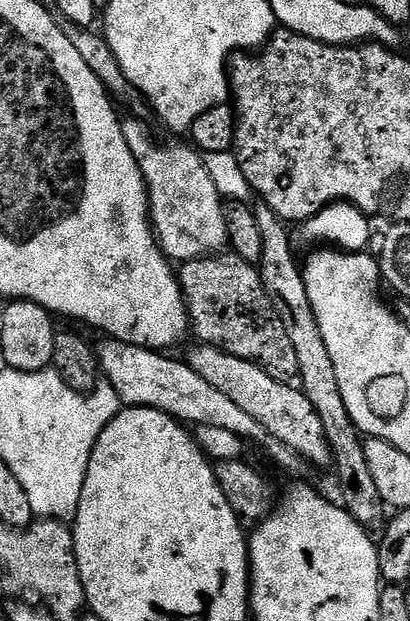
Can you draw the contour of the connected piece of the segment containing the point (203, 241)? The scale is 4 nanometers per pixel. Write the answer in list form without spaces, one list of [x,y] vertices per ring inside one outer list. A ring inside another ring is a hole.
[[[123,122],[125,144],[133,152],[137,164],[143,173],[147,185],[147,204],[151,215],[151,224],[155,231],[155,241],[163,249],[172,263],[182,264],[195,258],[206,258],[209,254],[220,253],[228,245],[227,229],[225,228],[225,202],[217,192],[217,184],[209,177],[209,168],[205,168],[203,154],[187,146],[162,146],[151,139],[147,126],[143,122]]]

